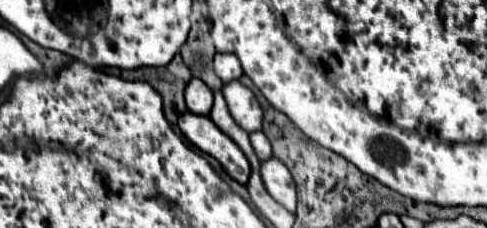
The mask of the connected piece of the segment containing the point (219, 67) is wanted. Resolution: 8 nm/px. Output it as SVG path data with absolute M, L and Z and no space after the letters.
M223 52L215 54L215 72L225 84L241 78L241 74L243 74L239 58L235 54L229 54L229 52L227 54L223 54Z

